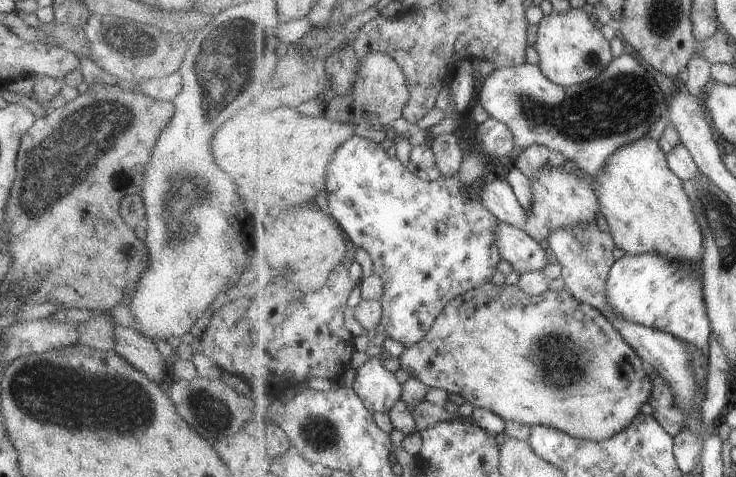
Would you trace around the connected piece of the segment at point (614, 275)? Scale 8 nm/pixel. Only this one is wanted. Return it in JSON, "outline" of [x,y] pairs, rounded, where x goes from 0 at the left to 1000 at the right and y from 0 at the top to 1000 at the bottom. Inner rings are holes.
{"outline":[[[849,530],[836,547],[826,583],[825,621],[832,648],[848,669],[913,700],[927,715],[946,721],[959,744],[963,738],[963,704],[967,683],[957,623],[957,570],[948,572],[944,547],[916,547],[908,537],[891,530],[859,535]]]}

